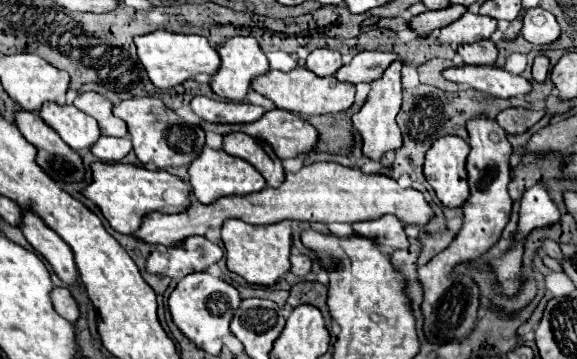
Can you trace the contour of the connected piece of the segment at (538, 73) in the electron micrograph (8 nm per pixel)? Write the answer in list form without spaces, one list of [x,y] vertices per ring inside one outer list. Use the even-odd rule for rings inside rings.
[[[538,54],[536,60],[534,60],[534,66],[532,66],[532,78],[538,84],[542,84],[548,78],[548,72],[550,72],[550,60],[548,60],[548,56]]]

